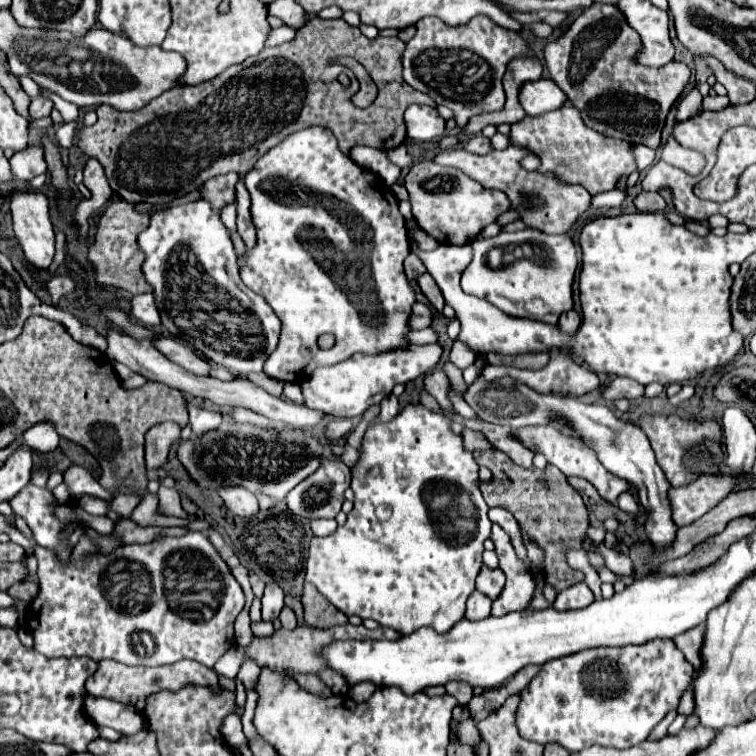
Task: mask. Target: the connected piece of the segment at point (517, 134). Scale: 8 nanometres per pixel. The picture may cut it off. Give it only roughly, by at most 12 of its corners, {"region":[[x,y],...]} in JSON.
{"region":[[572,104],[512,124],[540,172],[592,196],[632,174],[630,144],[588,128]]}

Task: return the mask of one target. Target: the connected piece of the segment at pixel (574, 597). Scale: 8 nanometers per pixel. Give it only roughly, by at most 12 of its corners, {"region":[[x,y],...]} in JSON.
{"region":[[586,582],[560,592],[556,610],[586,608],[594,602]]}

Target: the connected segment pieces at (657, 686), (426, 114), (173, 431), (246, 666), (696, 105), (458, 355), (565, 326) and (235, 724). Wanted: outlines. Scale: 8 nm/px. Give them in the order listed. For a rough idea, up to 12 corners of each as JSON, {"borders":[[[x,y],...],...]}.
{"borders":[[[672,640],[550,660],[516,724],[570,752],[630,748],[678,708]],[[410,104],[404,112],[408,136],[436,140],[446,120],[432,106]],[[178,424],[146,434],[146,468],[160,468],[180,440]],[[253,660],[240,668],[236,680],[256,690],[260,668]],[[692,88],[678,106],[676,120],[688,120],[702,110],[702,94]],[[456,340],[450,362],[460,370],[472,366],[476,354]],[[578,310],[564,312],[558,324],[564,332],[576,332],[580,326]],[[236,712],[224,718],[222,732],[232,748],[248,746]]]}

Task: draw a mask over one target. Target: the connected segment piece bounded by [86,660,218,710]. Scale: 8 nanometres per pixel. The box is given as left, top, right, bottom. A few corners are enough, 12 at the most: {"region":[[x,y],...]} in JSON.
{"region":[[102,660],[86,690],[138,710],[158,690],[186,682],[218,690],[196,660],[140,668]]}

